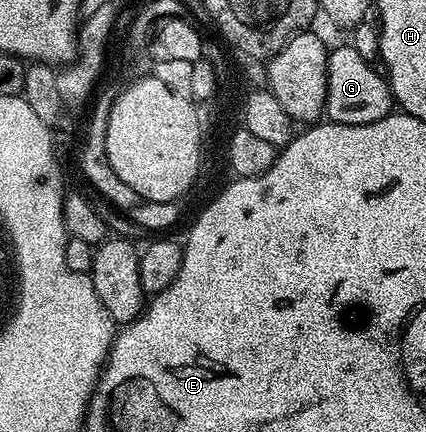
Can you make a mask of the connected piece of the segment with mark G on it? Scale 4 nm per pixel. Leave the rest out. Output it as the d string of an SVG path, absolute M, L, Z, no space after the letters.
M333 47L327 57L327 106L330 122L367 126L381 120L393 109L391 87L386 78L371 70L364 57L353 47Z

